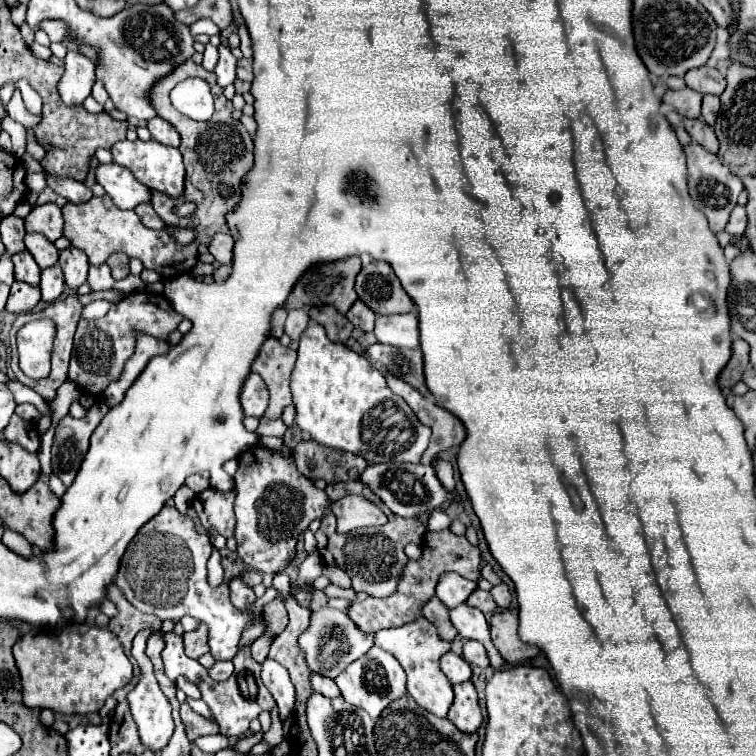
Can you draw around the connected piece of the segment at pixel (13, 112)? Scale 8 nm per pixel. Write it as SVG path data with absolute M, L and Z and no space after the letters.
M15 89L13 91L13 97L11 97L11 101L9 101L9 105L7 105L7 113L17 121L17 123L21 123L21 125L25 125L27 129L31 129L33 125L37 125L41 119L39 117L35 117L35 115L31 115L27 109L25 109L25 105L23 105L23 99L21 99L21 93Z

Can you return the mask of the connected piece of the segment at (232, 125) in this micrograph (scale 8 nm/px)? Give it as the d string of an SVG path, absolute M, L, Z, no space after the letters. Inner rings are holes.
M189 59L187 63L183 63L183 65L179 65L171 75L167 75L165 79L161 79L161 81L153 87L151 95L153 95L153 101L151 101L151 103L153 103L153 107L157 109L157 115L163 117L165 121L169 121L169 123L179 131L179 135L181 135L181 147L193 147L193 149L189 149L189 151L183 153L183 157L187 159L185 197L187 197L187 203L195 203L195 207L197 207L193 215L189 215L189 217L179 217L179 215L175 213L175 207L177 207L177 205L183 205L183 203L185 203L185 197L173 199L173 197L167 197L167 195L163 195L163 193L155 193L155 197L153 197L153 209L157 209L159 217L165 221L165 225L171 223L171 225L181 225L181 227L197 229L197 239L201 239L199 245L209 245L209 243L213 241L213 235L215 235L215 233L221 233L221 231L229 233L225 215L227 215L229 211L233 211L233 207L235 207L237 201L241 201L243 177L247 175L247 171L251 171L253 159L255 159L255 157L253 157L253 139L251 139L251 135L247 133L247 129L243 127L243 123L237 121L237 119L233 119L233 103L223 95L223 89L215 83L215 73L207 71L203 65L193 63L191 59ZM187 77L201 77L201 79L205 79L205 81L211 85L211 93L213 93L213 97L215 97L215 115L213 115L209 121L193 121L193 119L183 117L179 111L173 109L173 105L171 105L171 101L169 101L169 93L171 93L171 89L173 89L179 81L183 81L183 79L187 79Z

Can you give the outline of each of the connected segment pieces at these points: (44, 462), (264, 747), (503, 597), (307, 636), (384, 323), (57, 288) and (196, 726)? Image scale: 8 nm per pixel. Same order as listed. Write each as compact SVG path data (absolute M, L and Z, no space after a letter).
M49 429L43 437L41 437L41 449L37 451L37 457L39 457L39 461L41 461L41 471L45 473L45 475L51 475L53 471L51 471L51 441L53 439L53 431Z
M275 707L273 713L271 713L271 729L265 733L263 741L259 745L255 745L251 751L255 753L269 753L269 749L273 749L275 745L279 745L283 741L283 729L281 729L281 719L279 719L279 709Z
M505 583L493 587L493 589L491 589L491 595L493 595L493 599L495 599L495 603L497 603L499 609L507 609L507 607L509 607L509 603L511 603L511 593L509 593L509 587L507 587Z
M321 607L319 611L311 613L311 625L299 637L299 647L305 653L305 659L311 671L335 679L349 663L353 663L373 647L373 635L361 633L355 627L355 623L351 623L345 611Z
M403 313L403 315L387 315L377 317L375 321L375 337L377 341L393 347L417 349L419 347L419 327L417 327L417 313Z
M51 265L49 269L41 271L39 289L43 293L43 301L47 301L47 303L55 301L63 293L65 283L63 283L63 271L59 265Z
M187 703L181 705L181 719L183 719L183 725L185 725L189 741L195 741L197 737L203 737L203 735L215 735L215 733L219 733L219 727L217 727L215 719L205 719L201 715L195 715L189 709Z

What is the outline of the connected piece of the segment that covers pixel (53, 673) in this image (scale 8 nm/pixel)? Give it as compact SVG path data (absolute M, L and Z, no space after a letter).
M71 625L65 627L59 635L47 633L27 633L13 645L13 655L23 683L23 703L33 709L51 709L53 713L71 715L71 713L95 713L105 705L105 699L111 697L117 689L125 687L133 679L133 665L123 653L121 643L109 629L97 625Z

